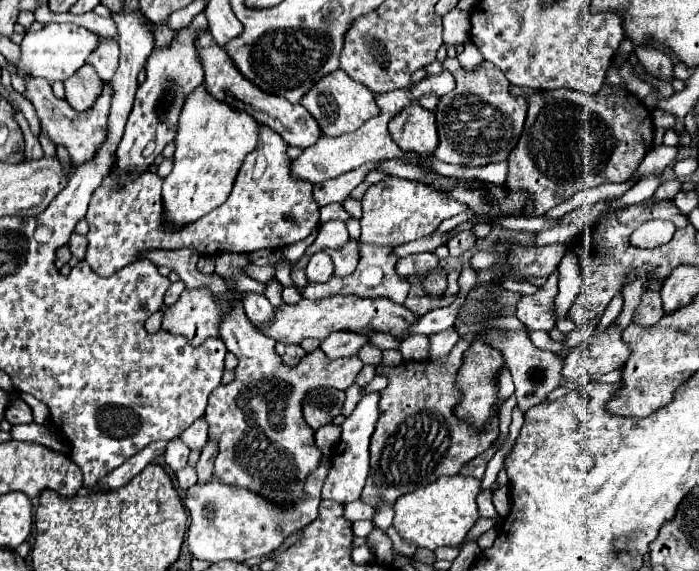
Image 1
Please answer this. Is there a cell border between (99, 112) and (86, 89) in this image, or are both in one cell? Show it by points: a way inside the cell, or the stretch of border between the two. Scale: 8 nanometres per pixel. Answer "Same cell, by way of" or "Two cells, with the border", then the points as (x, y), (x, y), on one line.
Two cells, with the border (65, 99), (75, 110), (88, 110), (95, 103), (95, 100), (97, 100), (97, 98), (101, 95), (104, 83)

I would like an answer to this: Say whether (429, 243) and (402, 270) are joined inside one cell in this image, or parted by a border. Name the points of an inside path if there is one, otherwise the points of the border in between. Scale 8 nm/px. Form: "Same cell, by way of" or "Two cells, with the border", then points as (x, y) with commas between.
Two cells, with the border (398, 258), (405, 258), (405, 256), (410, 256), (411, 254), (419, 254), (421, 252), (434, 252)

